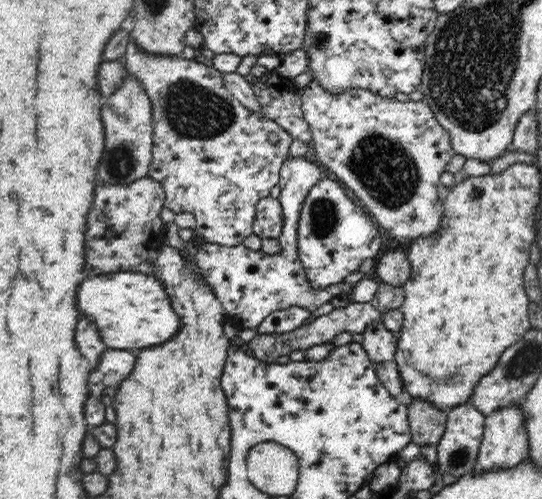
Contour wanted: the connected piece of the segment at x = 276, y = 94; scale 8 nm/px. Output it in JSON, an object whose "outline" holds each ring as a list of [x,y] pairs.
{"outline":[[[273,69],[267,70],[252,87],[263,116],[267,116],[268,119],[278,123],[286,132],[289,132],[292,140],[301,140],[305,144],[311,141],[310,127],[304,119],[301,96],[296,93],[297,86],[294,80],[280,76],[276,69]]]}

